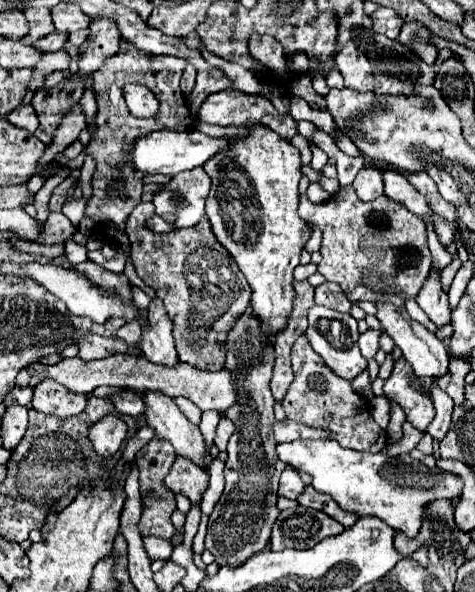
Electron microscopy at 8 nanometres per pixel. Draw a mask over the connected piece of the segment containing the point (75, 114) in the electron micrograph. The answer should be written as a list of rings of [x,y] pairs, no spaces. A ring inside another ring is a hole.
[[[75,104],[75,108],[71,108],[71,112],[67,112],[67,116],[63,116],[63,120],[59,122],[59,128],[55,130],[51,144],[47,146],[47,152],[43,152],[43,160],[39,160],[39,168],[35,170],[35,174],[39,174],[47,164],[51,164],[55,160],[55,154],[63,152],[69,144],[79,140],[79,134],[85,126],[85,112],[79,104]]]

